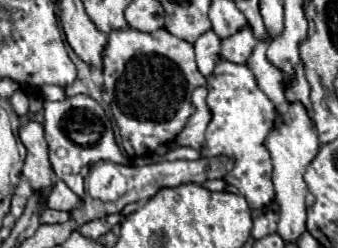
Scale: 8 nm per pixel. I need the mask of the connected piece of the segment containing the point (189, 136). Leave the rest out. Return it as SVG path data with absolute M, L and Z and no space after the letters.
M199 86L191 96L195 114L189 118L185 130L181 130L181 134L177 134L177 138L173 138L173 142L169 142L171 148L175 148L175 146L203 146L205 144L205 128L211 118L205 98L207 98L207 88Z

